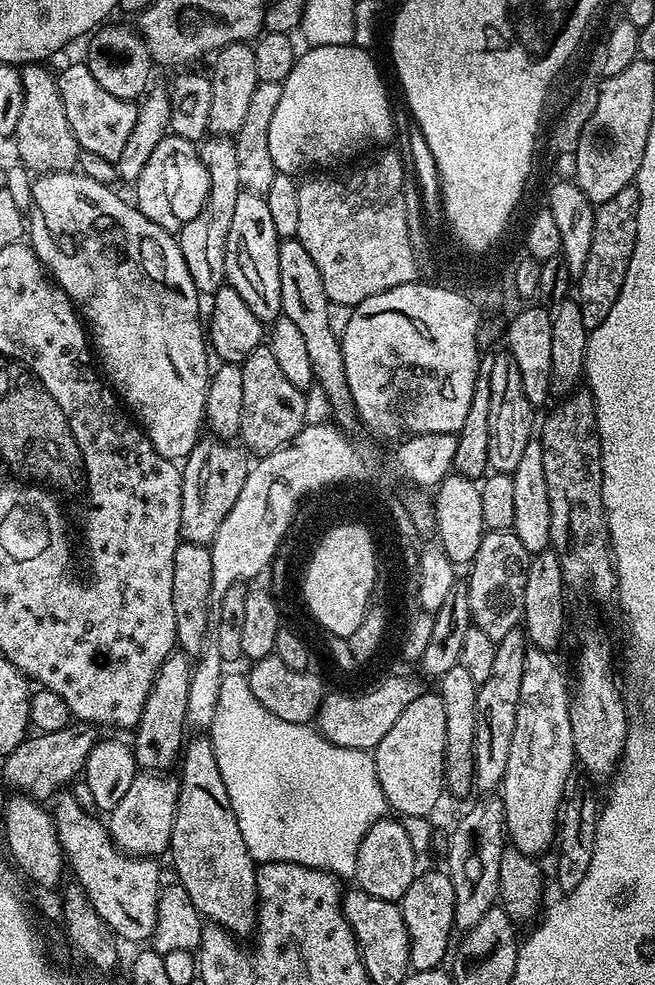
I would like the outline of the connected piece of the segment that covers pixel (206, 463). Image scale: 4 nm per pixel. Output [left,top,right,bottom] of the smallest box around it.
[180,434,250,545]

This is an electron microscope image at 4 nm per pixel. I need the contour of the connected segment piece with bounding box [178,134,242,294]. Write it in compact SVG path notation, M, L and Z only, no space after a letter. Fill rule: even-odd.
M209 135L199 145L199 154L209 172L209 192L201 212L186 222L178 232L182 258L186 258L186 270L194 280L196 291L211 294L225 287L224 259L226 258L226 234L230 230L230 218L234 218L234 206L241 192L238 182L238 154L232 136Z

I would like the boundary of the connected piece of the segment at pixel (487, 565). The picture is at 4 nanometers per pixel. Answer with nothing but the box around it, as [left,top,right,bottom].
[466,530,530,641]

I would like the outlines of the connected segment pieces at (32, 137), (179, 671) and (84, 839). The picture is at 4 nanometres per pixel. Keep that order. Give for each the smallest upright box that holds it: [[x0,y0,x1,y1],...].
[[14,63,81,174],[130,650,193,774],[50,794,162,940]]

